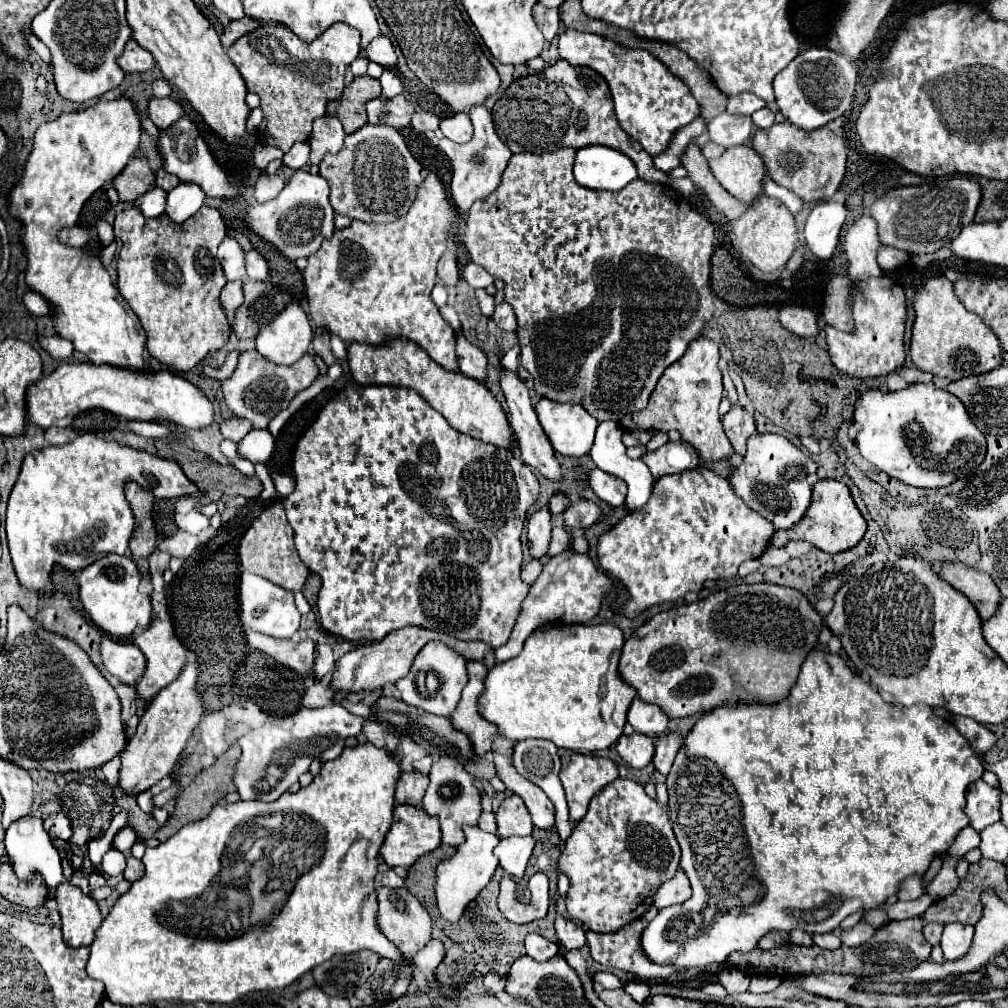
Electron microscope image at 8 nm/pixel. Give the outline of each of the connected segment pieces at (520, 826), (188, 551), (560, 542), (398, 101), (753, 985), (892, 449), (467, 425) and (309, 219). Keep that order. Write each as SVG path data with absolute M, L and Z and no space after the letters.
M510 795L502 801L500 809L496 811L496 823L498 823L500 839L514 837L514 835L526 837L526 835L532 835L532 829L534 829L524 801L520 801L520 797L516 795Z
M178 531L176 535L164 539L158 543L158 549L160 551L168 551L172 557L178 557L178 559L188 559L196 549L198 549L198 539L190 533L184 533L184 531Z
M552 519L552 541L550 541L548 557L562 553L566 547L568 547L568 533L564 529L564 523Z
M402 95L394 99L376 97L366 103L368 111L368 123L384 123L394 129L404 129L410 125L410 117L414 113L410 101L406 101Z
M760 975L760 977L752 977L750 981L750 993L768 993L772 989L776 989L780 985L780 977L772 977L772 975Z
M914 383L896 393L868 391L856 403L854 421L862 427L856 435L860 455L874 463L886 475L900 479L906 485L946 487L958 477L968 475L972 469L976 469L986 455L986 439L968 417L964 405L960 405L960 401L952 397L952 393L948 393L946 389L938 389L934 383Z
M392 341L388 347L370 347L364 343L352 343L348 347L348 365L352 377L360 385L392 385L392 387L410 387L424 395L424 399L444 415L448 425L464 435L480 439L484 443L512 449L516 445L516 435L508 423L506 413L502 411L496 397L486 389L484 383L470 379L462 373L448 373L436 361L432 361L418 345L410 341Z
M296 171L276 199L252 203L246 209L246 226L262 241L274 245L290 261L308 257L320 249L320 243L334 233L334 209L330 205L330 185L320 175Z

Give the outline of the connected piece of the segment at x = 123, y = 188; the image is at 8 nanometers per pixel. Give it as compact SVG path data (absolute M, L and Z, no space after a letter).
M132 159L124 171L112 181L122 203L134 203L138 197L154 189L154 171L146 159Z

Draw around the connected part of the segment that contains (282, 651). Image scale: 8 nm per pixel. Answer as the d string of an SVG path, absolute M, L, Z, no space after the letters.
M252 629L246 631L248 645L260 649L262 653L276 659L280 665L286 665L294 671L298 671L304 677L312 677L314 661L316 661L316 647L310 639L294 643L290 639L274 639L262 633L256 633Z

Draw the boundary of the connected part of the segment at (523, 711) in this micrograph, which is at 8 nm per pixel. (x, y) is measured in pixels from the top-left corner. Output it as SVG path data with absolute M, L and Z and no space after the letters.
M564 625L532 633L520 655L504 663L496 663L486 677L484 693L480 695L478 709L486 721L500 729L500 735L518 743L522 739L546 739L558 749L578 753L594 753L608 749L622 733L626 711L636 695L618 673L618 659L622 651L622 631L616 625Z

